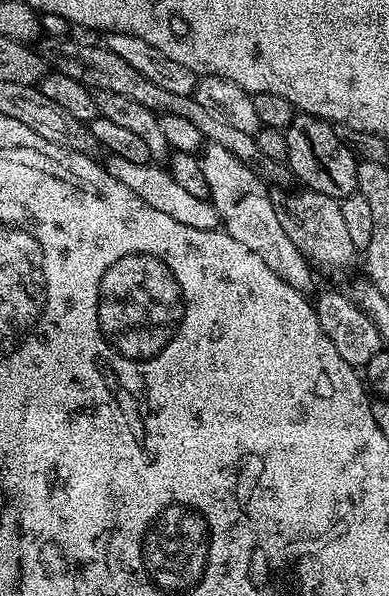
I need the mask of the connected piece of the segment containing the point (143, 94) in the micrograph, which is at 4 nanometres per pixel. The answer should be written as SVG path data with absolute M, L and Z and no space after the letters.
M42 37L39 42L39 53L46 67L50 71L71 76L71 80L79 80L89 90L94 92L116 92L118 96L127 96L127 100L135 100L135 104L143 104L143 108L153 111L160 116L170 114L171 116L183 116L186 120L191 120L195 128L199 128L202 139L208 140L216 146L227 148L229 152L239 156L245 164L253 167L266 183L277 188L285 188L290 185L291 175L288 165L267 160L263 152L259 152L259 144L256 137L247 132L239 132L239 128L231 128L231 124L223 124L223 120L215 120L199 103L188 94L176 94L167 92L167 88L159 88L159 84L151 84L141 72L131 68L123 56L115 56L115 52L109 50L108 45L88 46L85 42L76 42L76 37L51 38Z

